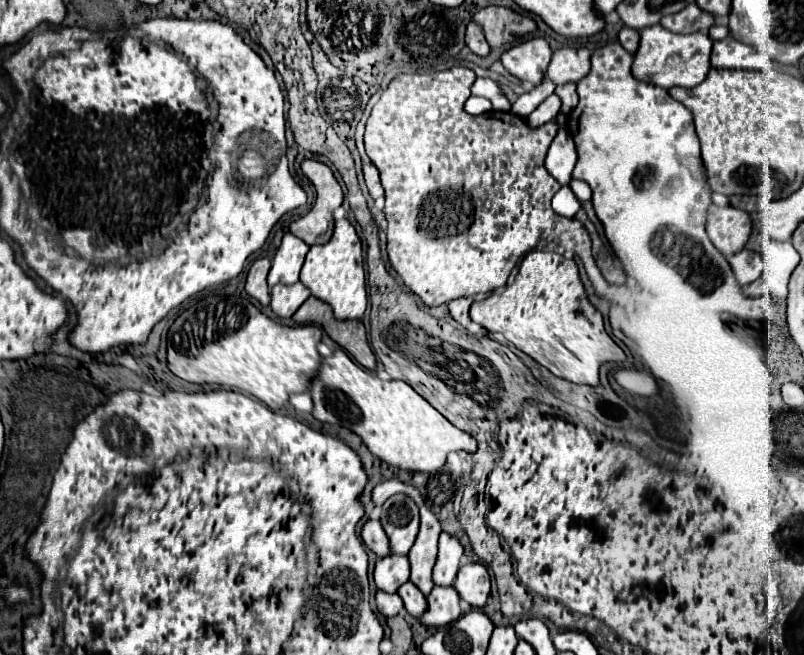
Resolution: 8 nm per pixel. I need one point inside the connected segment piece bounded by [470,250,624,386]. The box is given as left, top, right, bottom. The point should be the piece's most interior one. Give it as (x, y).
(545, 313)

